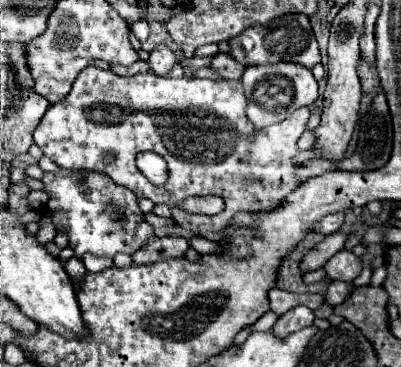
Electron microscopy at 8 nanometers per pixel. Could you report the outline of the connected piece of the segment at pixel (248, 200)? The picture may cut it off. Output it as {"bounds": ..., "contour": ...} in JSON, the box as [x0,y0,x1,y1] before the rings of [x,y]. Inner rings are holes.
{"bounds":[34,66,310,234],"contour":[[[88,66],[74,80],[66,100],[48,108],[42,122],[34,130],[34,142],[60,168],[96,170],[108,174],[116,184],[130,188],[138,198],[150,198],[154,204],[168,204],[172,210],[172,220],[176,224],[200,234],[226,230],[232,224],[234,214],[238,212],[270,212],[278,208],[294,188],[302,184],[296,178],[298,164],[294,164],[294,156],[300,152],[296,142],[306,130],[308,118],[310,110],[298,108],[286,120],[256,130],[254,124],[246,118],[246,96],[240,80],[214,82],[200,78],[168,78],[156,74],[136,74],[122,78],[110,70]],[[252,134],[256,134],[256,142],[248,140]],[[146,150],[164,156],[164,160],[168,162],[170,176],[164,186],[150,184],[136,168],[136,154]],[[192,196],[220,196],[226,208],[216,216],[190,214],[180,206],[186,198]]]}

